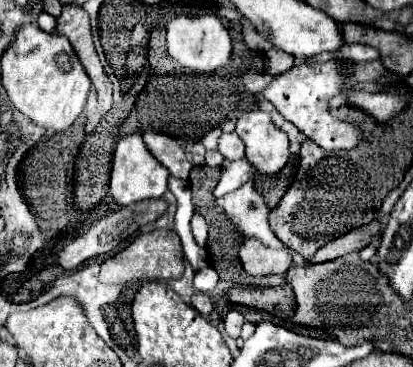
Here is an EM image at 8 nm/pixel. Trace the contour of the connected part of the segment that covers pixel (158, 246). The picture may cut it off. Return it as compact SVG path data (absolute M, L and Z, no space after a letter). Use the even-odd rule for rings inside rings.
M155 229L151 233L139 235L127 249L117 253L115 257L103 261L101 265L101 281L125 285L135 279L177 279L183 275L183 259L181 259L181 241L173 231Z

